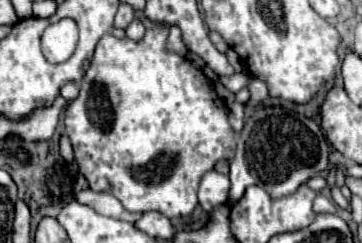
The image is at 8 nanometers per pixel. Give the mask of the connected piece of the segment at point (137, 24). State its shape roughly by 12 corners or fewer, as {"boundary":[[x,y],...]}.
{"boundary":[[140,20],[126,28],[126,36],[134,42],[144,38],[144,24]]}

